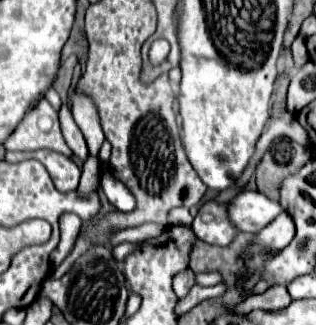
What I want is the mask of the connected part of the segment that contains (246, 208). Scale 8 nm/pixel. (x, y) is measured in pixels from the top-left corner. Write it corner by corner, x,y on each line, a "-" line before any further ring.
254,190
240,192
232,200
232,210
228,210
228,214
232,214
232,222
240,226
240,232
250,234
258,234
282,212
284,210
278,206
278,202
272,202
268,196

